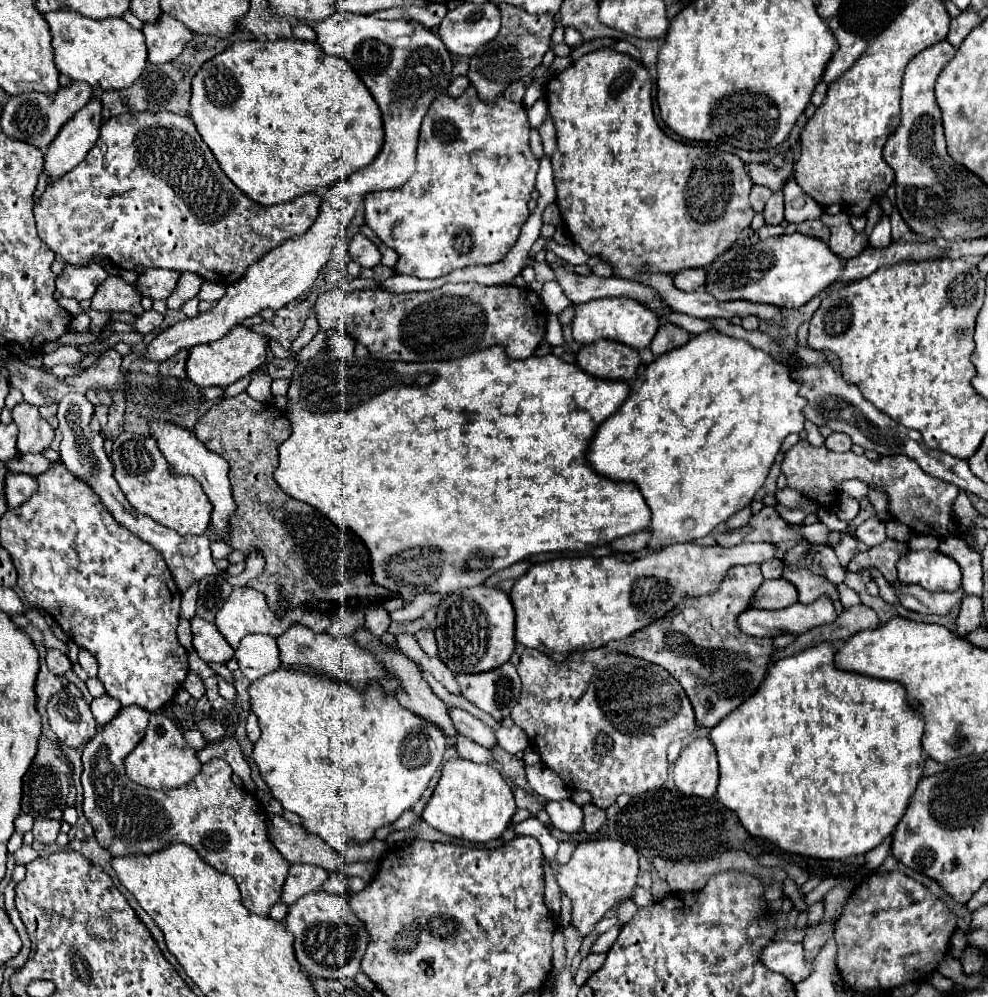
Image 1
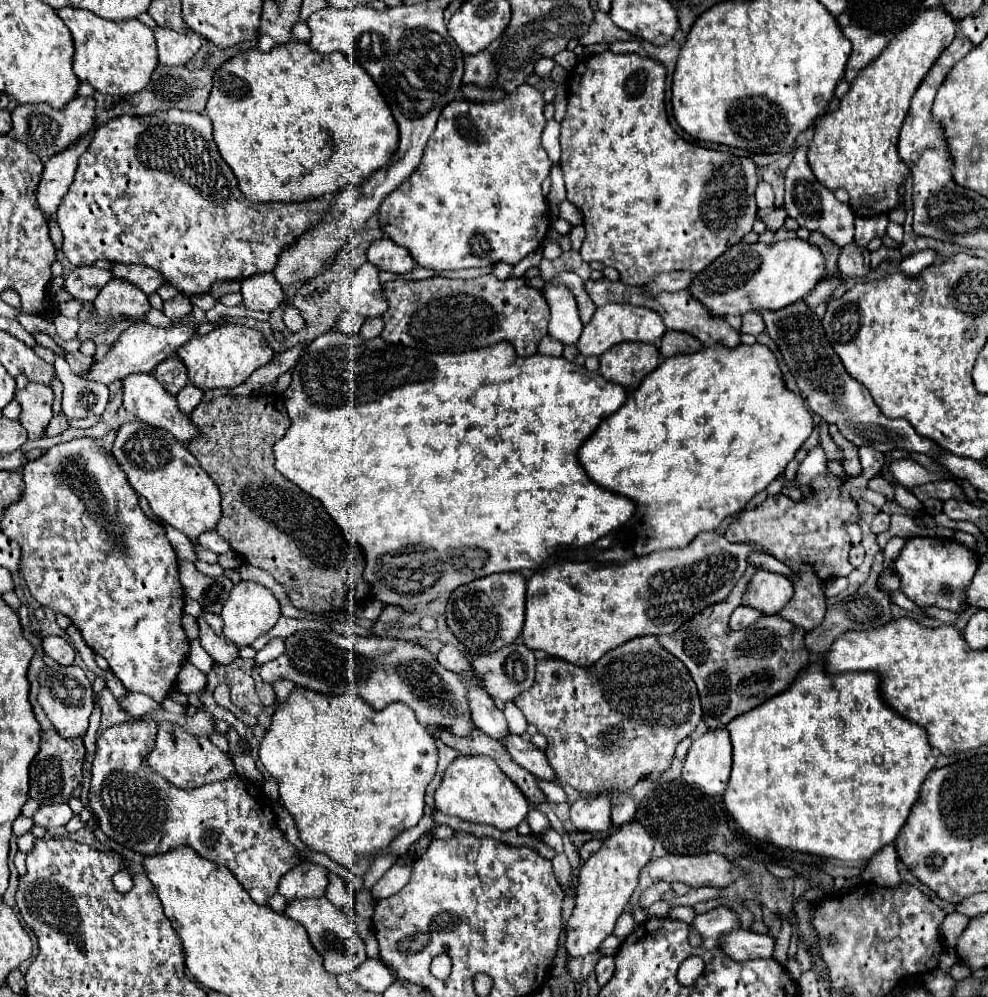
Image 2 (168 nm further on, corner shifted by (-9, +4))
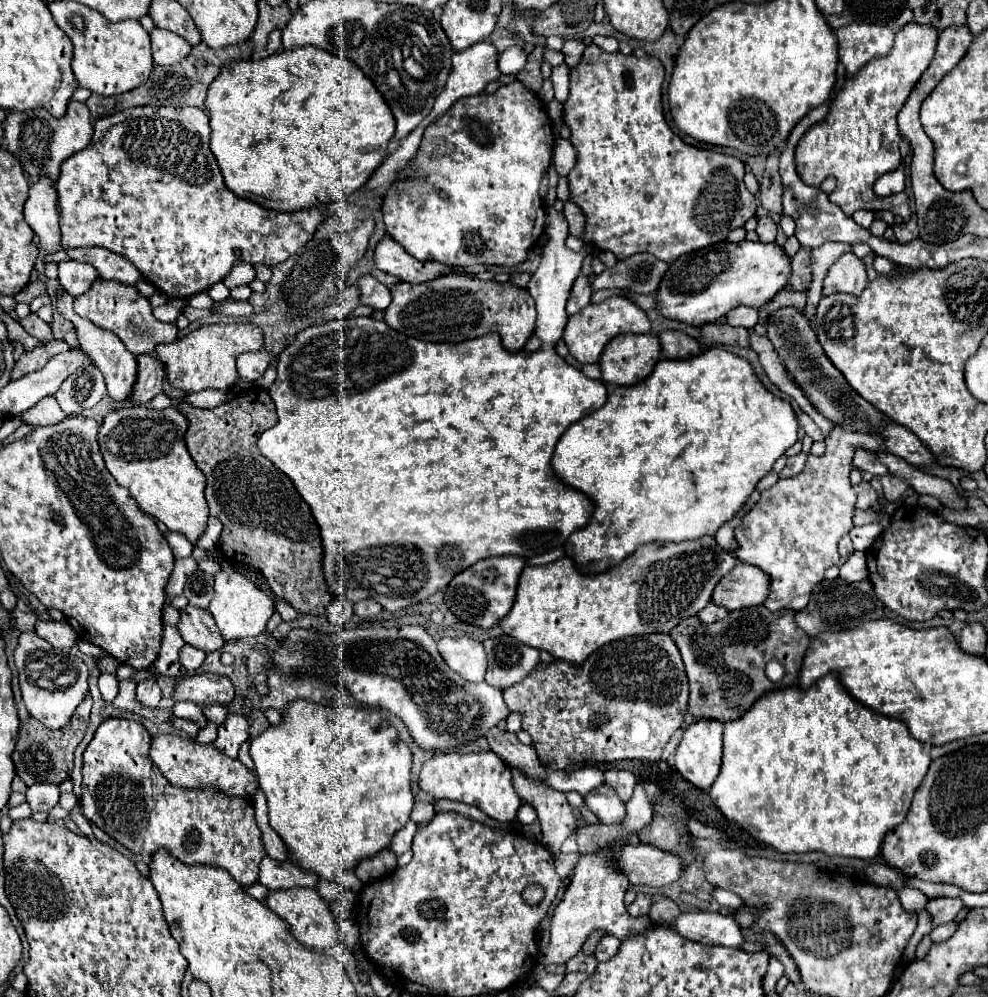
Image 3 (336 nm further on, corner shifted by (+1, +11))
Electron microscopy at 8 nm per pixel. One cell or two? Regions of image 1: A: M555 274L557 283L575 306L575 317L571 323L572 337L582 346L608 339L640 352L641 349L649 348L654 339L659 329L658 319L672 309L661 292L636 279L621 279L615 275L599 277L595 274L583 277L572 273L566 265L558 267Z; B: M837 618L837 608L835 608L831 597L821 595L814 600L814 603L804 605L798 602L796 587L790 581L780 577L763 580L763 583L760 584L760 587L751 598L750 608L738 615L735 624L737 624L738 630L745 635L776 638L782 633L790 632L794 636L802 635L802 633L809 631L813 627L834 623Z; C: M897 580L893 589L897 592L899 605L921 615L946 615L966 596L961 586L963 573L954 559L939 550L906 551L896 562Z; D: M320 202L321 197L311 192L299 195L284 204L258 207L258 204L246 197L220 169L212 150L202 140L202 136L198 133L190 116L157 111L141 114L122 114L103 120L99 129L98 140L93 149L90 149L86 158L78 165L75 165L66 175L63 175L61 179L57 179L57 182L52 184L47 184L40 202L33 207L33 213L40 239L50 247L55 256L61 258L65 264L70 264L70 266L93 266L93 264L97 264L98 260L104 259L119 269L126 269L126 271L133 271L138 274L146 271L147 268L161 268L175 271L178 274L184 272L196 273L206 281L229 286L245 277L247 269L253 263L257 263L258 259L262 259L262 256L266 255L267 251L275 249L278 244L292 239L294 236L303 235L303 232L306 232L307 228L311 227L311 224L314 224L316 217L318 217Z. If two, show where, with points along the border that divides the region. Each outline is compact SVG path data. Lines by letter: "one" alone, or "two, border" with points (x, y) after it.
A: two, border (574, 305), (593, 298), (622, 296), (639, 301), (659, 317)
B: two, border (797, 602), (774, 610), (750, 608)
C: two, border (896, 581), (902, 585), (918, 584), (924, 589), (931, 591), (953, 590), (961, 586)
D: one

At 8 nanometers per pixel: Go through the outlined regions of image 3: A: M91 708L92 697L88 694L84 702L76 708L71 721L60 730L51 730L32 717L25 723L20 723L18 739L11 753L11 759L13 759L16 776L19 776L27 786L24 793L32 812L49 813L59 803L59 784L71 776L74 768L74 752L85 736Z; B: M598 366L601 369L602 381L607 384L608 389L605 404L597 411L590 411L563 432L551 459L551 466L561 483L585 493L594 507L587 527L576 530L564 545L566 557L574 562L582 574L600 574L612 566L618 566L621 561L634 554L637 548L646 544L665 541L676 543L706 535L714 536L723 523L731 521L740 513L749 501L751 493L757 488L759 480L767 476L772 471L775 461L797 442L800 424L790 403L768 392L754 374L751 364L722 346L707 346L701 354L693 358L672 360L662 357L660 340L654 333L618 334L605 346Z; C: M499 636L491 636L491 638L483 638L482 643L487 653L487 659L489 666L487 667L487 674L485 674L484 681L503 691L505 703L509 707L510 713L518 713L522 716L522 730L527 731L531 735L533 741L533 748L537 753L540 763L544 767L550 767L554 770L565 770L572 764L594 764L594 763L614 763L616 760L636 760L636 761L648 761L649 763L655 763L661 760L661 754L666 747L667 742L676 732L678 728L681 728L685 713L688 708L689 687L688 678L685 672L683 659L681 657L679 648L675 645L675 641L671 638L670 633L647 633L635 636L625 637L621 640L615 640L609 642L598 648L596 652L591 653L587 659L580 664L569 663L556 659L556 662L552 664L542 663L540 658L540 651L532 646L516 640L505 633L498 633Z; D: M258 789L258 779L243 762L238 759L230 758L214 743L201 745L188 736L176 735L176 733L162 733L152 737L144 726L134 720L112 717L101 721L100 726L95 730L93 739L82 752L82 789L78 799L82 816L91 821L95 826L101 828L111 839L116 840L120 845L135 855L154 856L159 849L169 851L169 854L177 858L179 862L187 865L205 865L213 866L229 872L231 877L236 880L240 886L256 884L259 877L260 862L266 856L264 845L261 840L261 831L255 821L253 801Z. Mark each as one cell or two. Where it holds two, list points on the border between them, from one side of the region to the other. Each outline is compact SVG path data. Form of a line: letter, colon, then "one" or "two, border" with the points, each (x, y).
A: two, border (58, 785), (53, 782), (40, 782), (27, 787)
B: two, border (662, 357), (653, 366), (652, 372), (641, 381), (629, 385), (607, 385)
C: two, border (541, 663), (520, 681), (507, 687), (504, 691)
D: two, border (152, 737), (147, 755), (174, 785), (192, 789), (212, 788), (229, 797), (251, 799)

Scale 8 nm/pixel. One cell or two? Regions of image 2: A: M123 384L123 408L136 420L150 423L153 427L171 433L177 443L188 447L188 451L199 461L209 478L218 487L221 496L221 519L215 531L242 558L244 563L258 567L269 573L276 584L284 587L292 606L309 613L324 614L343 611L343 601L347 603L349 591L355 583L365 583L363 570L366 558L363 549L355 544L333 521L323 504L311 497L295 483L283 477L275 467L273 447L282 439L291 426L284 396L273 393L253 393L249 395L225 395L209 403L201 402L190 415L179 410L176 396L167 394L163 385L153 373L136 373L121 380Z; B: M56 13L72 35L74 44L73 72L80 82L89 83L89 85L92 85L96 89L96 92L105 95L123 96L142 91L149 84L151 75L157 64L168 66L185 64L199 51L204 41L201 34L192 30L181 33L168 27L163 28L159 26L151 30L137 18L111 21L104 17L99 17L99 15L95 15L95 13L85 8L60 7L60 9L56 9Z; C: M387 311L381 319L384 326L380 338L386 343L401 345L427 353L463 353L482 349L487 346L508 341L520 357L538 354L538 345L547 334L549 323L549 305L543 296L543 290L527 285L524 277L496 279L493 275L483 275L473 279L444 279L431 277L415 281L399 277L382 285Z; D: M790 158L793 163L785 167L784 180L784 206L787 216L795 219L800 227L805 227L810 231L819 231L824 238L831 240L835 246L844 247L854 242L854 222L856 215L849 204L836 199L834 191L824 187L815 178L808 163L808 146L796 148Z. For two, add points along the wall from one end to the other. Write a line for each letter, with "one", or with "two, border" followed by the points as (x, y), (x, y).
A: two, border (190, 415), (191, 420), (199, 429), (199, 436), (187, 446)
B: two, border (154, 30), (153, 37), (158, 63)
C: one
D: one

